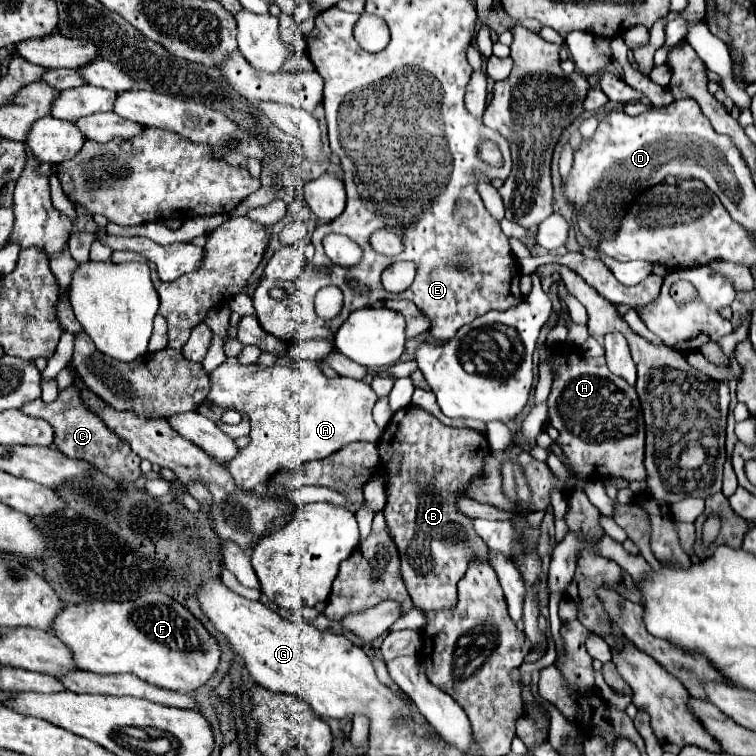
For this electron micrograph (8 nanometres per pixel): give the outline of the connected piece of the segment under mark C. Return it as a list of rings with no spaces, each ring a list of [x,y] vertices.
[[[68,387],[66,391],[62,391],[58,395],[58,399],[50,405],[46,405],[42,399],[36,399],[36,401],[30,401],[28,405],[20,407],[20,411],[24,411],[26,415],[40,417],[40,419],[48,421],[54,427],[54,433],[56,433],[56,447],[64,455],[68,455],[72,459],[90,461],[104,475],[108,475],[116,481],[134,483],[142,475],[140,457],[136,457],[136,453],[132,453],[130,445],[126,441],[122,441],[116,433],[112,433],[98,415],[94,415],[92,411],[88,411],[82,405],[80,397],[78,397],[78,391],[74,387]]]

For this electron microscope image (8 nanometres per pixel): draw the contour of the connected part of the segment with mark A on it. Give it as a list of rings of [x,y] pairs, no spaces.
[[[228,357],[210,373],[208,401],[236,409],[250,419],[250,443],[224,463],[234,483],[246,491],[258,489],[278,471],[330,457],[352,441],[378,443],[384,431],[372,419],[376,395],[370,385],[348,377],[328,379],[318,361],[298,359],[290,365],[260,367],[258,363],[242,365],[238,357]]]

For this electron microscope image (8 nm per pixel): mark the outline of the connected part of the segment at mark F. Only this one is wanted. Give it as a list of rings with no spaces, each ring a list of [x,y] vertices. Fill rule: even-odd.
[[[146,593],[140,599],[126,603],[94,601],[84,605],[66,605],[54,617],[50,633],[64,641],[80,669],[94,673],[134,673],[156,687],[178,693],[196,691],[200,685],[204,685],[220,661],[220,647],[216,639],[208,635],[202,623],[188,609],[164,593]]]

